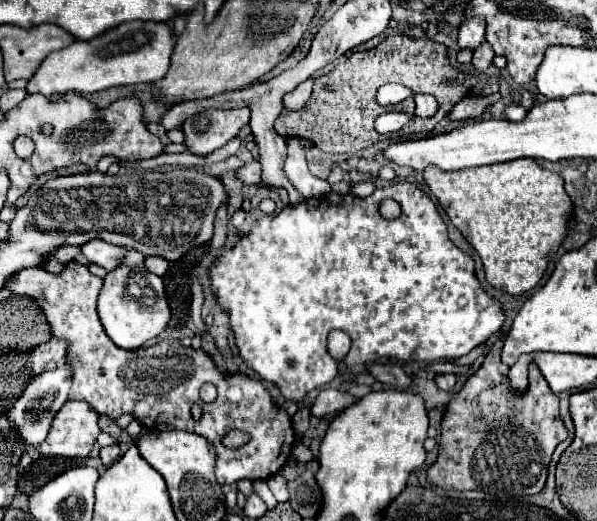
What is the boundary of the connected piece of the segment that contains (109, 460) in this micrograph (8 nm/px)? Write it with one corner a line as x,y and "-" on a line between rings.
114,445
114,447
102,447
102,451
100,451
100,459
102,459
102,463
106,467
112,465
118,457
120,457
120,447
118,445

